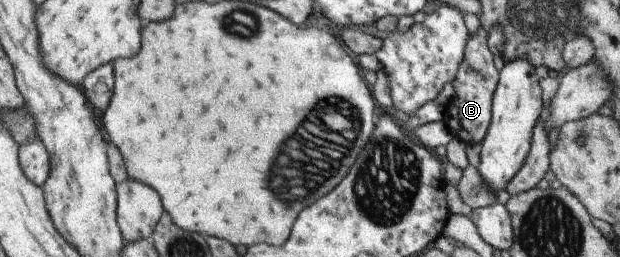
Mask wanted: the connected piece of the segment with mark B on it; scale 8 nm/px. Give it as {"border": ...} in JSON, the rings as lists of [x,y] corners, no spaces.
{"border":[[[481,27],[475,35],[470,35],[459,73],[452,82],[454,98],[450,101],[446,114],[448,126],[455,132],[454,137],[461,138],[468,144],[481,144],[490,132],[493,120],[494,95],[498,91],[500,71],[493,63],[493,51],[489,47],[488,32]]]}

